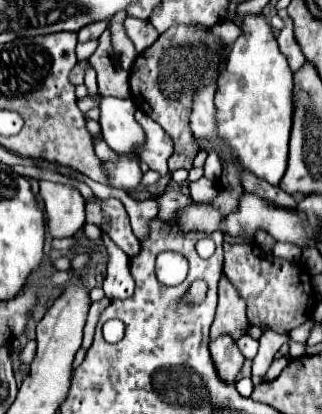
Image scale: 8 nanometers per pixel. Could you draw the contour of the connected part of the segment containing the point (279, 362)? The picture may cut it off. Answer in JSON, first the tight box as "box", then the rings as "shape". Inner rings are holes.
{"box":[264,356,290,380],"shape":[[[284,356],[276,358],[276,360],[272,362],[272,366],[268,368],[268,372],[266,372],[264,380],[272,380],[272,378],[276,378],[276,376],[278,376],[286,366],[288,366],[288,362],[290,362],[290,358],[284,358]]]}

